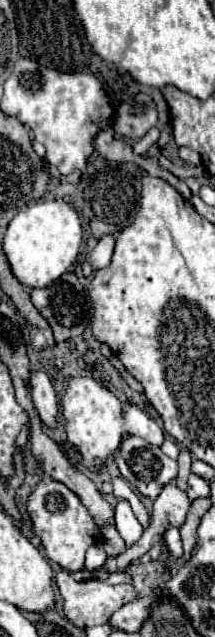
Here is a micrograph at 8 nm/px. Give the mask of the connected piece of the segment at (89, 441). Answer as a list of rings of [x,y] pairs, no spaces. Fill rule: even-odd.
[[[75,376],[69,378],[63,398],[61,398],[63,418],[65,418],[65,434],[67,442],[77,448],[83,458],[83,466],[91,472],[101,472],[107,468],[107,462],[119,452],[123,436],[139,436],[149,440],[155,446],[163,444],[163,430],[131,400],[119,400],[103,382],[95,376]]]

